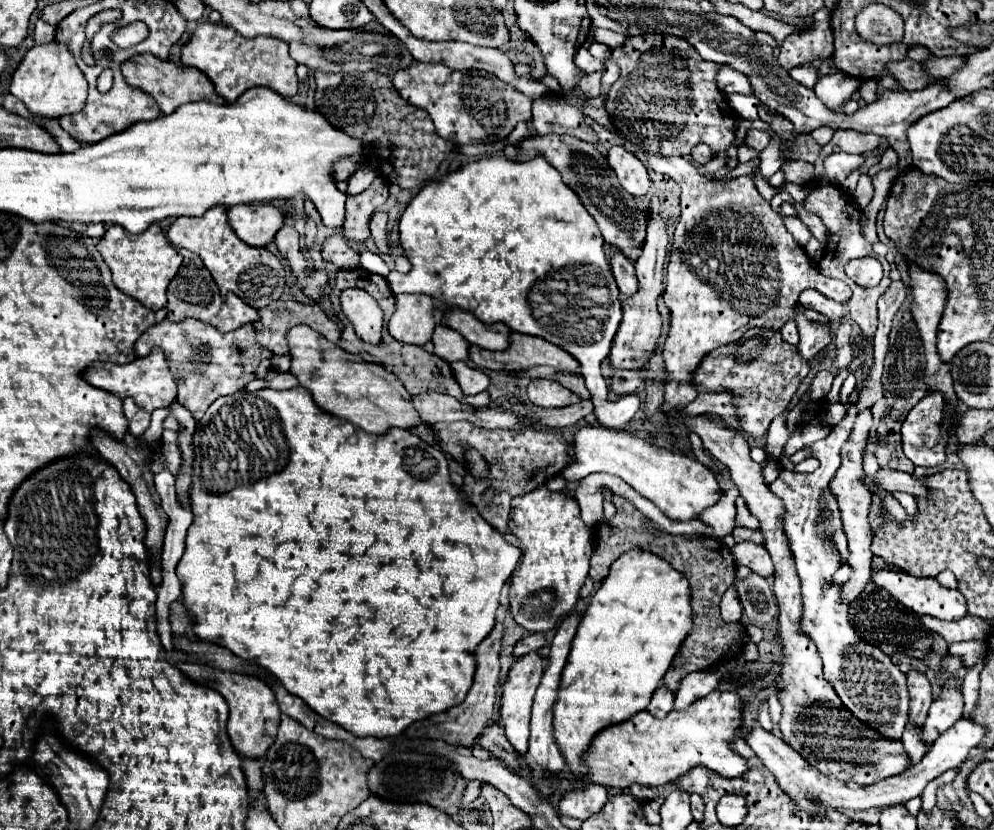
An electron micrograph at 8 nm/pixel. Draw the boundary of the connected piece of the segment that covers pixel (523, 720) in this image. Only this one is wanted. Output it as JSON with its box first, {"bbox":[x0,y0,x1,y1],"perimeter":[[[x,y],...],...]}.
{"bbox":[501,653,543,755],"perimeter":[[[529,653],[521,659],[517,659],[507,675],[507,681],[503,683],[503,695],[501,695],[501,727],[505,729],[505,735],[509,743],[515,747],[519,755],[527,753],[527,739],[529,739],[529,719],[531,719],[531,705],[533,695],[539,687],[539,681],[543,677],[543,659],[537,653]]]}

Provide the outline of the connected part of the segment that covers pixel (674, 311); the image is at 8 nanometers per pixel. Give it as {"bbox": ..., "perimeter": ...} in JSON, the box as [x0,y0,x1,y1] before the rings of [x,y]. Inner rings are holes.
{"bbox":[647,153,831,411],"perimeter":[[[647,153],[647,159],[651,169],[665,173],[667,177],[673,177],[683,187],[681,217],[673,235],[671,261],[667,267],[667,279],[665,279],[665,291],[663,291],[663,301],[671,311],[671,327],[669,327],[667,341],[663,345],[665,371],[669,373],[667,375],[669,381],[681,387],[673,387],[673,391],[665,391],[665,403],[663,403],[665,411],[673,407],[685,407],[685,403],[691,403],[699,395],[691,387],[693,371],[699,367],[701,359],[709,351],[735,343],[737,339],[741,339],[745,331],[753,327],[775,331],[775,329],[781,329],[790,319],[794,319],[799,339],[811,339],[813,335],[831,336],[829,322],[806,320],[806,316],[798,310],[801,291],[805,289],[817,289],[821,293],[829,291],[827,277],[823,277],[809,265],[807,253],[803,251],[803,247],[799,249],[799,243],[785,229],[783,219],[759,195],[751,175],[743,175],[723,183],[717,179],[705,177],[699,171],[699,165],[683,157],[661,157],[661,155]],[[689,267],[701,267],[701,275],[705,275],[705,279],[689,279],[689,275],[693,275]]]}

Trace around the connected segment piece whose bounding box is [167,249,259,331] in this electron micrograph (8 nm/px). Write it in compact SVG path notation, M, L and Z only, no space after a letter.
M179 249L179 253L183 255L183 265L181 265L177 277L171 281L169 291L167 291L167 297L169 297L167 319L169 321L181 323L183 319L193 317L193 319L211 323L219 331L235 331L235 329L239 329L247 323L255 323L259 319L257 311L253 307L249 307L247 303L243 303L234 293L229 292L223 301L207 267L203 265L203 261L195 253L191 253L187 249Z

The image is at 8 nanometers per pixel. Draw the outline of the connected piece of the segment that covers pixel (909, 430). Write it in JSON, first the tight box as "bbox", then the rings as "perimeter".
{"bbox":[901,393,955,467],"perimeter":[[[931,393],[927,397],[923,397],[905,417],[903,427],[901,427],[901,443],[903,443],[903,453],[907,455],[907,459],[911,459],[915,465],[923,465],[923,467],[937,467],[945,463],[945,447],[949,443],[949,431],[945,431],[945,427],[941,427],[941,423],[945,423],[945,419],[953,419],[955,411],[945,403],[941,393]]]}

